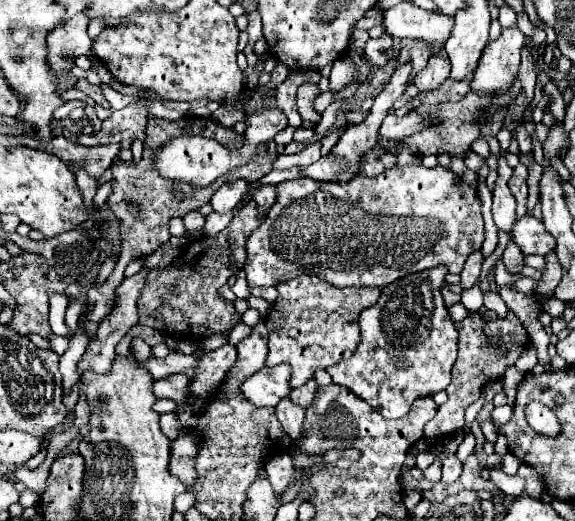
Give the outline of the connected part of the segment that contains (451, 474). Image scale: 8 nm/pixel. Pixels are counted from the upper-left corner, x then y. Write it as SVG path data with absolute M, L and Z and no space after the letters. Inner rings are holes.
M450 456L450 458L446 458L442 462L442 480L440 482L448 486L448 484L452 484L452 482L458 480L460 472L462 472L462 464L458 462L456 456Z

